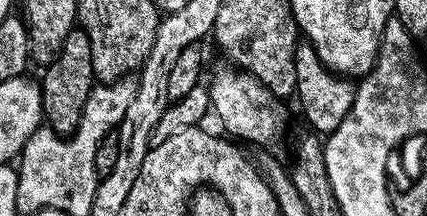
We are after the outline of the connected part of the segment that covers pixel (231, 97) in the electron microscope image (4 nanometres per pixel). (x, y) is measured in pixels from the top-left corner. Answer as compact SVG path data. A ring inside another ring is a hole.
M230 64L215 66L211 70L211 110L219 117L219 122L228 130L226 133L240 143L252 142L255 146L267 146L283 134L287 126L287 110L284 99L275 97L261 80L257 80L245 70Z

